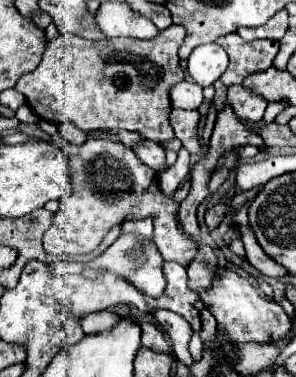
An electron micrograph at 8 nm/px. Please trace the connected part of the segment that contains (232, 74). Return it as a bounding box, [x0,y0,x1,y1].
[217,33,280,85]

